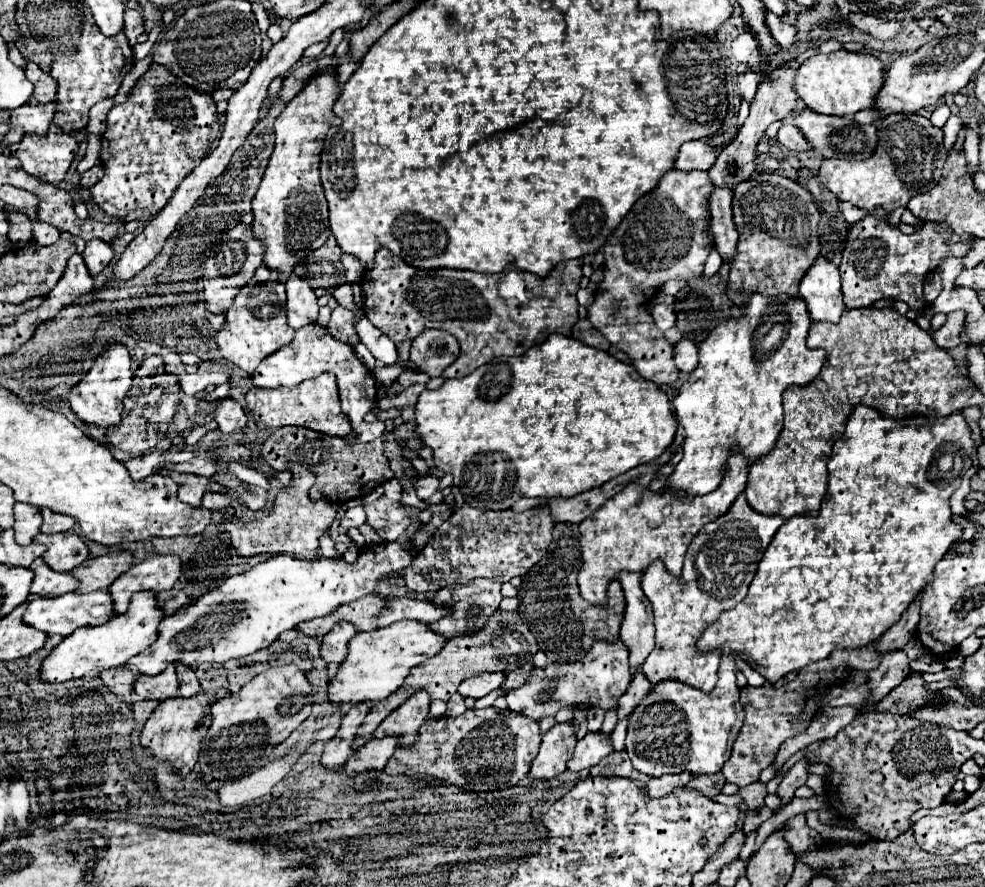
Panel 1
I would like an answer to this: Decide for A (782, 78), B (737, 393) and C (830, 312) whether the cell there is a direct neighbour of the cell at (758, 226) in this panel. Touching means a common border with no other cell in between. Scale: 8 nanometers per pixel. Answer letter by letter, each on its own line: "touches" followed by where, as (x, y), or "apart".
A: touches (742, 180)
B: touches (766, 294)
C: touches (803, 275)

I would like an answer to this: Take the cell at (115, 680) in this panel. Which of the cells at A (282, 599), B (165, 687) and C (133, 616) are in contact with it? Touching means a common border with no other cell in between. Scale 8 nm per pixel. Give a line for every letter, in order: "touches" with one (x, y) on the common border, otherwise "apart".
A: touches (131, 668)
B: touches (134, 682)
C: touches (110, 667)

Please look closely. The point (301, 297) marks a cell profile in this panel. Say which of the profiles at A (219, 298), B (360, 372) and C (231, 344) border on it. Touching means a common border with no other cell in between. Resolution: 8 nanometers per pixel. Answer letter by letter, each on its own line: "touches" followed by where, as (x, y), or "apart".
A: apart
B: touches (304, 325)
C: touches (284, 304)

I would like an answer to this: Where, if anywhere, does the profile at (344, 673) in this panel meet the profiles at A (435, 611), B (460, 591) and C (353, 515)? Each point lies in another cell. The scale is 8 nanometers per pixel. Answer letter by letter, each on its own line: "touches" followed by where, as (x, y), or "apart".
A: touches (405, 619)
B: touches (438, 631)
C: apart

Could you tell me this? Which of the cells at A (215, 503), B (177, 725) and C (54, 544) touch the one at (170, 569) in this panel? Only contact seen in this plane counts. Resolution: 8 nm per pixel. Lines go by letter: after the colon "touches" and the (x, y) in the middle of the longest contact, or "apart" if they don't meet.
A: apart
B: apart
C: apart

